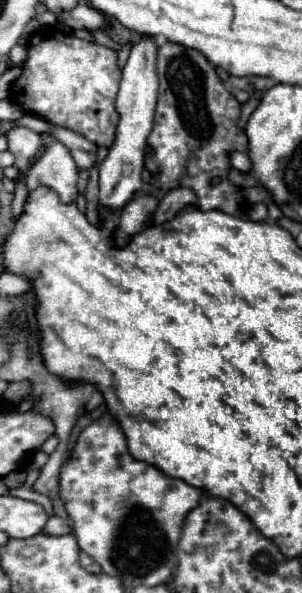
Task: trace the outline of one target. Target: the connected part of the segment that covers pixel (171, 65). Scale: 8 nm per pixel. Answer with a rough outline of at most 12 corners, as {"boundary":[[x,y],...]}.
{"boundary":[[159,47],[145,161],[199,209],[243,203],[227,153],[241,103],[201,51]]}

